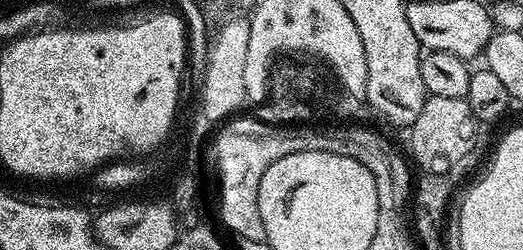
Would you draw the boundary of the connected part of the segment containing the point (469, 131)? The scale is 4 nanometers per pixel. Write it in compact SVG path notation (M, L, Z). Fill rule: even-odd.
M446 95L428 96L424 100L422 112L410 126L412 133L412 157L420 171L427 173L446 173L452 171L461 158L469 154L478 142L476 136L478 122L470 103L463 97L446 99Z

